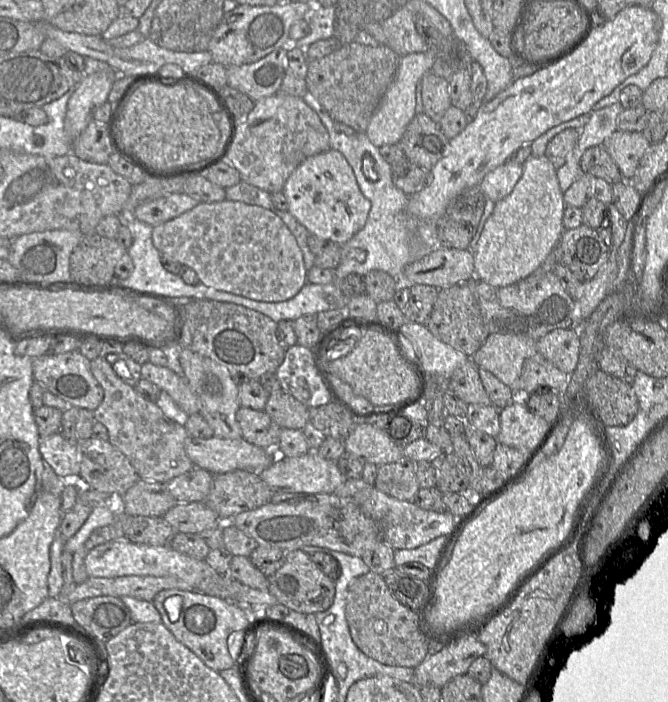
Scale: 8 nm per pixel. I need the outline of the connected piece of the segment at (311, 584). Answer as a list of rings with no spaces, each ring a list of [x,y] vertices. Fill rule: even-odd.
[[[301,549],[286,552],[284,564],[268,577],[268,591],[289,610],[317,613],[327,610],[333,602],[335,583]]]

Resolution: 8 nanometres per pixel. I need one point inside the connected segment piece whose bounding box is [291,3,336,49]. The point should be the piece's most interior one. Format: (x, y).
(321, 20)

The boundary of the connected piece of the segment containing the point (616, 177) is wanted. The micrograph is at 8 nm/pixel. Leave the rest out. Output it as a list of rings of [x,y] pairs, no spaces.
[[[602,145],[588,148],[579,163],[582,175],[601,178],[611,185],[622,180],[618,166]]]

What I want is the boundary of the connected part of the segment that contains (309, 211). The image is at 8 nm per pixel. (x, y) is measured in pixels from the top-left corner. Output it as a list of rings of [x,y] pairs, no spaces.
[[[337,150],[307,157],[286,180],[282,192],[291,213],[309,232],[323,240],[343,244],[365,225],[371,202],[362,194],[354,172]]]

